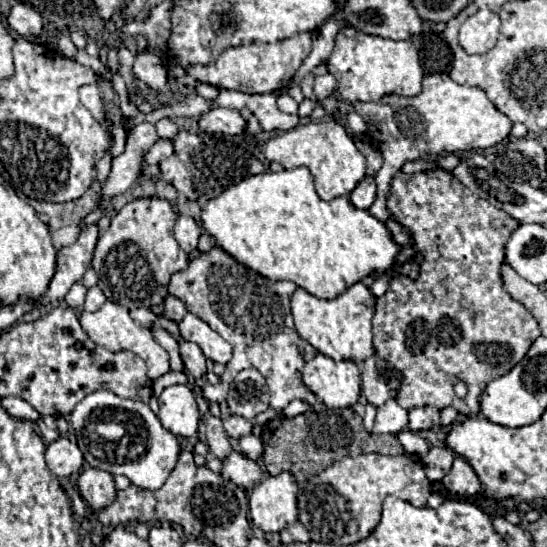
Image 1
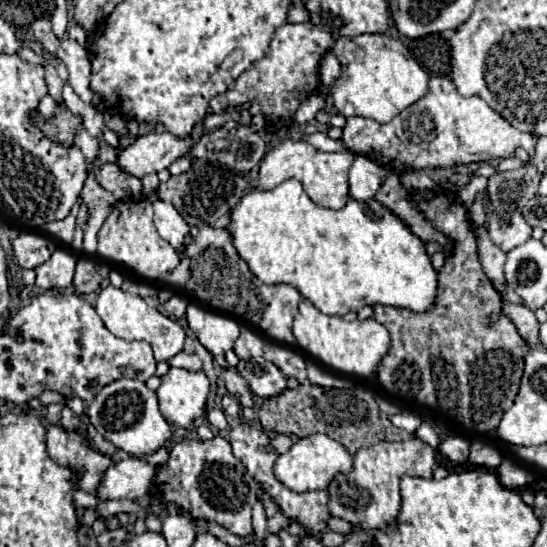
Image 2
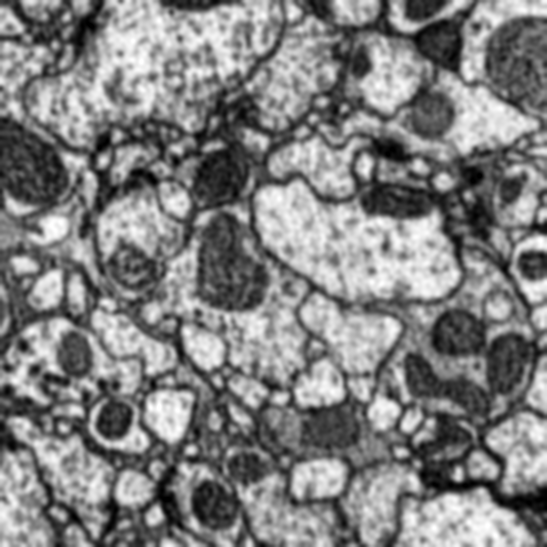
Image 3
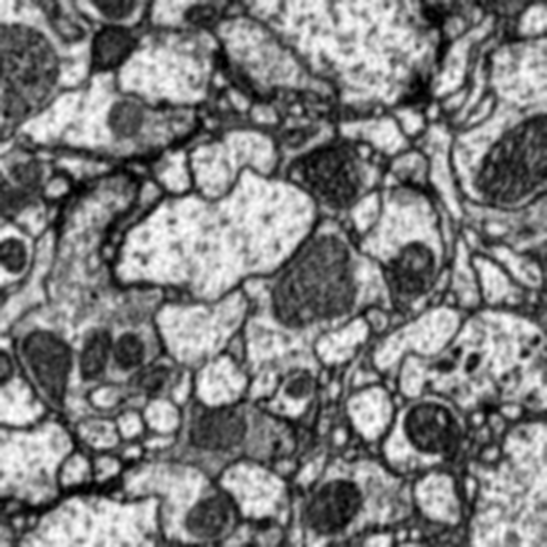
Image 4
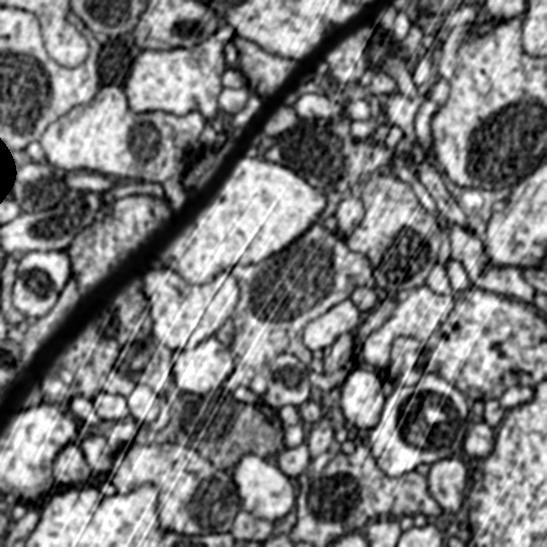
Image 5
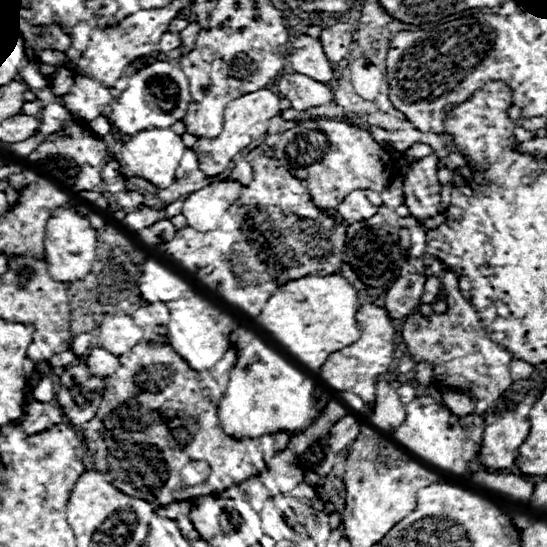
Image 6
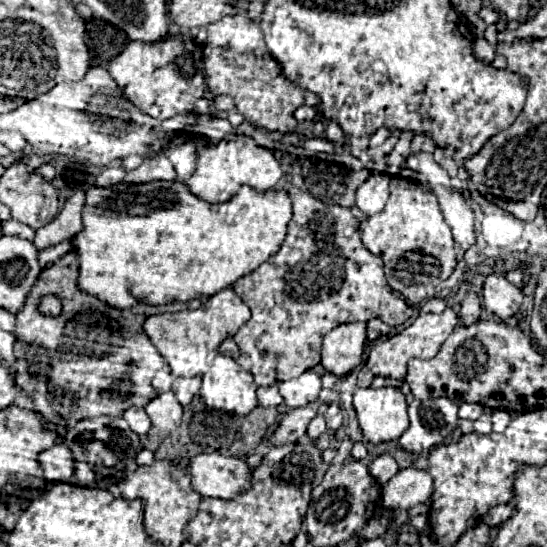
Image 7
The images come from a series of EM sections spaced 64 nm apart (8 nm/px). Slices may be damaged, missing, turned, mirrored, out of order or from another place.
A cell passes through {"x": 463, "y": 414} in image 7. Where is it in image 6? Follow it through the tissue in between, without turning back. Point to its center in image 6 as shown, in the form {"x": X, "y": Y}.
{"x": 189, "y": 34}

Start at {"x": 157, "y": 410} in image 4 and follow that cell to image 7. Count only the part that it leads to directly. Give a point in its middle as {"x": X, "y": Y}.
{"x": 164, "y": 413}

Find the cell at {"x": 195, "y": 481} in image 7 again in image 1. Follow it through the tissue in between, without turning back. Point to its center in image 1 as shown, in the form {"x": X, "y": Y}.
{"x": 273, "y": 503}

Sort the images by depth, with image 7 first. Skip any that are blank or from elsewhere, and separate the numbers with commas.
7, 3, 6, 2, 4, 5, 1

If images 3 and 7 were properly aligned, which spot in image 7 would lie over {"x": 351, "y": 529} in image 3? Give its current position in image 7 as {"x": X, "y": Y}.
{"x": 195, "y": 529}

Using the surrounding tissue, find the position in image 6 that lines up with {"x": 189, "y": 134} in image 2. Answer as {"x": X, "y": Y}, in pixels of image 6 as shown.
{"x": 433, "y": 245}

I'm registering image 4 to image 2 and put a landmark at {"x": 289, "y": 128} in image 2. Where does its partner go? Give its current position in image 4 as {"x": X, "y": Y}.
{"x": 252, "y": 118}

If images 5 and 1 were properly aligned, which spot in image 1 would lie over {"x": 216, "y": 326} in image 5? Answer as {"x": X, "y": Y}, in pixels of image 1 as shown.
{"x": 314, "y": 342}

